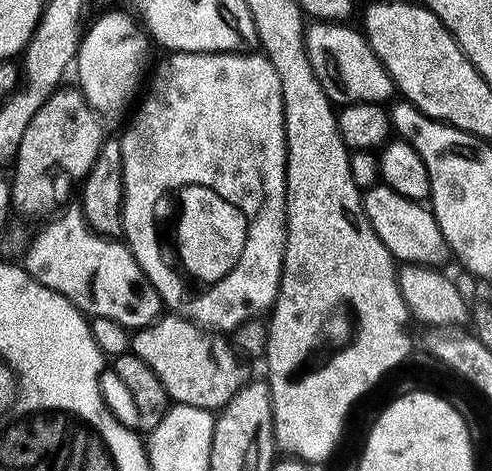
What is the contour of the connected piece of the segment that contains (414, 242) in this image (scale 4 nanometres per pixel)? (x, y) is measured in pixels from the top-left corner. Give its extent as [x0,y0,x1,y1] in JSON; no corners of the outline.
[363,182,449,266]

